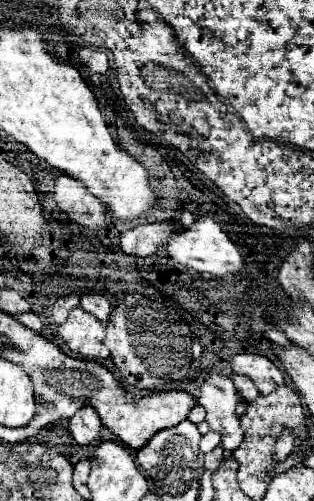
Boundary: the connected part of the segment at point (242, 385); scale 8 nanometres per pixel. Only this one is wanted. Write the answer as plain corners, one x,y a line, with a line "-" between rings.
232,374
232,380
234,380
234,386
236,386
236,390
238,390
238,394
242,396
244,402
254,402
260,396
258,388
254,386
254,382
248,376

